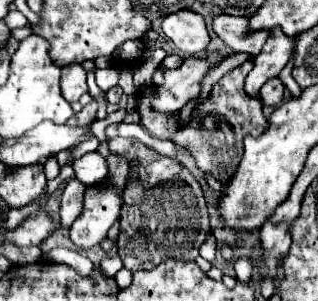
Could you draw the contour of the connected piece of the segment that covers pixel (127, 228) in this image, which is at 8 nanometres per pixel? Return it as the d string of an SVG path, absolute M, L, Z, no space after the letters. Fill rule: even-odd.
M113 138L109 140L109 154L121 154L131 166L137 162L137 170L127 174L121 206L121 232L119 232L119 258L131 272L147 270L163 262L165 258L195 260L199 246L209 236L209 212L201 192L201 186L187 168L175 160L157 154L137 140Z

